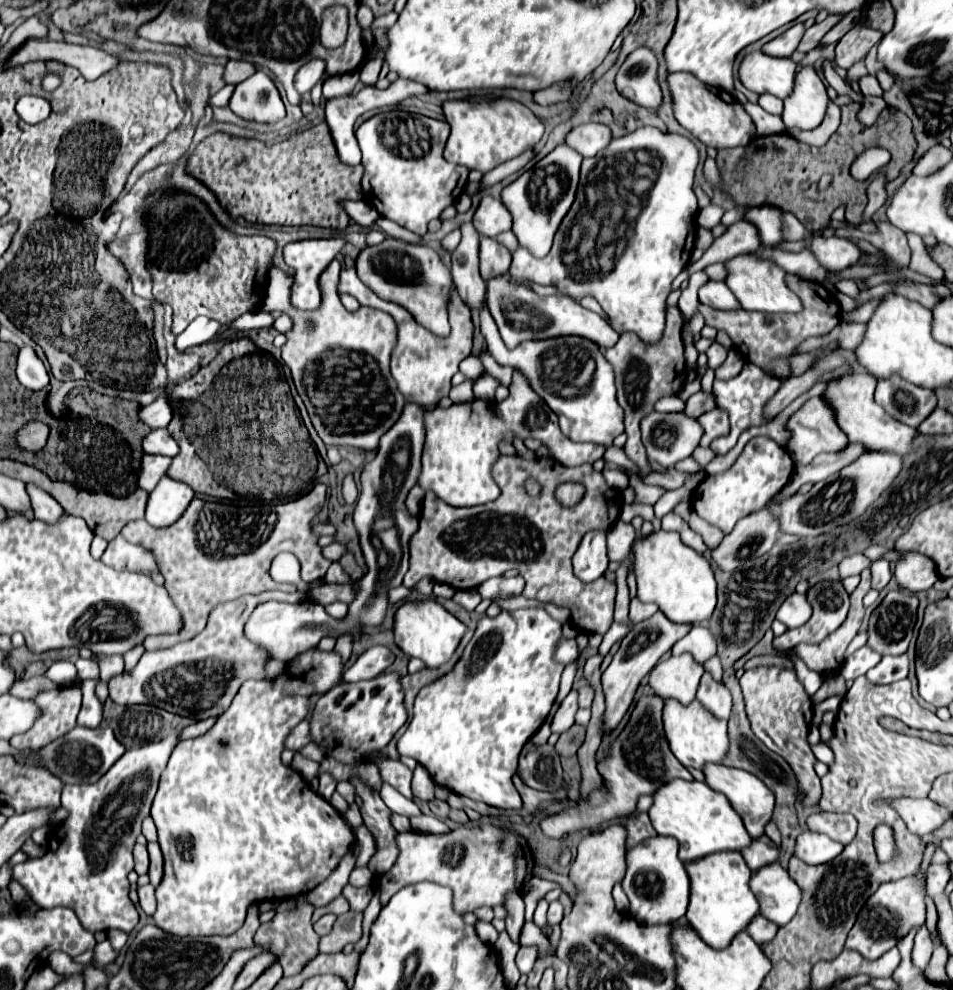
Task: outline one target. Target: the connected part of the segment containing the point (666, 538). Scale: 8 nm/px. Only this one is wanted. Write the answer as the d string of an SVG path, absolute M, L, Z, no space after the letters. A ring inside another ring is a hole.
M653 531L631 545L633 573L637 579L637 599L655 603L659 611L675 623L697 623L709 619L717 603L717 583L709 561L681 543L675 531Z

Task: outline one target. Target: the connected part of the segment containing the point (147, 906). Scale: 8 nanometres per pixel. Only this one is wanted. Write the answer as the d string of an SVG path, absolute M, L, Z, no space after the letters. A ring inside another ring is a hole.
M151 883L139 887L139 903L141 903L141 909L147 915L153 915L155 913L155 889L153 889Z

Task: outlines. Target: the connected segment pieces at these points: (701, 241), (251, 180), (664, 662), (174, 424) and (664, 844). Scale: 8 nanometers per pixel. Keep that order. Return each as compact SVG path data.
M695 221L695 225L697 225L697 233L695 233L695 245L693 245L693 253L691 253L691 261L689 261L689 263L699 261L699 259L703 257L703 253L705 253L705 251L711 247L711 243L713 243L711 231L705 229L705 227L701 227L697 221Z
M325 121L275 145L215 133L193 149L187 169L197 171L197 179L213 191L231 219L243 217L249 223L345 229L351 217L343 211L341 203L361 199L363 165L341 163Z
M683 653L679 657L667 657L661 659L659 665L655 665L649 673L649 687L659 697L673 697L681 703L689 703L695 699L697 691L697 679L701 679L701 673L705 669L701 663L693 661L689 653Z
M173 417L171 423L167 425L167 431L179 445L179 453L173 457L167 475L175 481L187 483L195 493L211 495L211 497L231 497L229 491L223 491L221 485L213 481L213 475L209 473L207 465L193 453L193 447L189 441L185 441L185 433L181 429L181 417Z
M655 835L629 847L625 853L627 873L621 881L623 891L631 901L631 915L641 925L671 923L685 915L689 903L689 875L685 873L683 861L677 857L677 839Z

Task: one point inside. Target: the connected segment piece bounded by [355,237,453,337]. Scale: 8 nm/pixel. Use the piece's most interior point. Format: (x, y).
(412, 275)

